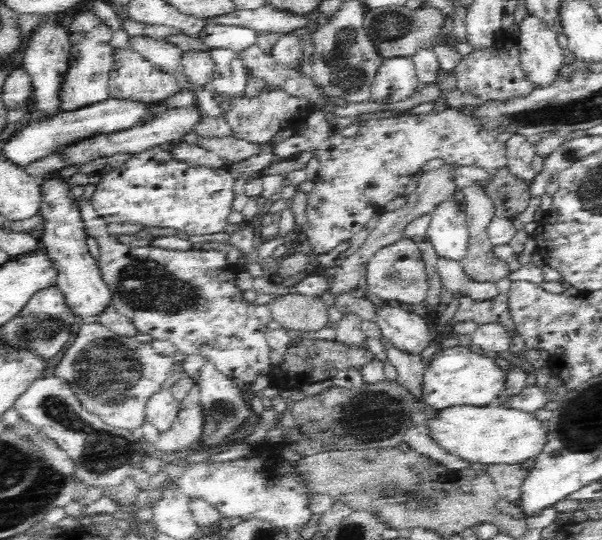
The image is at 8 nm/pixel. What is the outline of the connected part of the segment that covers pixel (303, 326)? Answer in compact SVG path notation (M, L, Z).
M288 293L269 303L273 320L285 329L300 333L316 332L328 324L327 297L300 297Z

